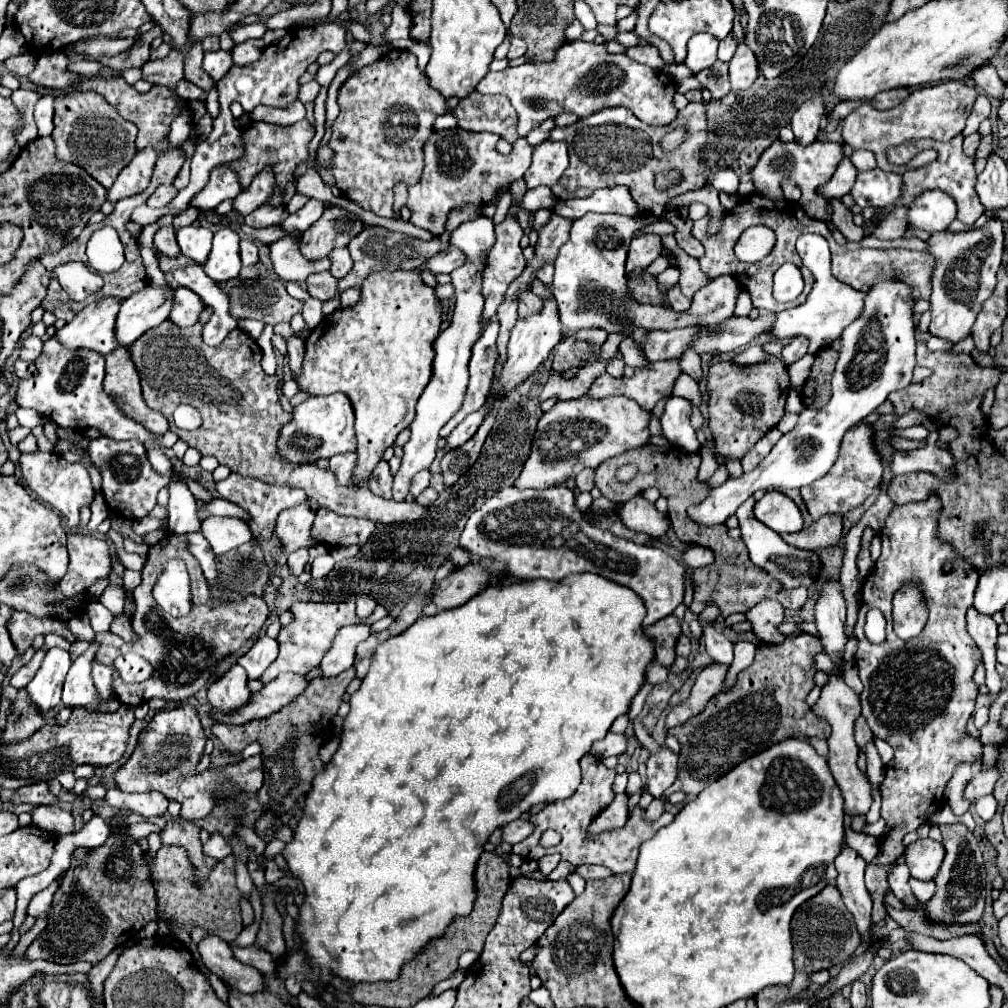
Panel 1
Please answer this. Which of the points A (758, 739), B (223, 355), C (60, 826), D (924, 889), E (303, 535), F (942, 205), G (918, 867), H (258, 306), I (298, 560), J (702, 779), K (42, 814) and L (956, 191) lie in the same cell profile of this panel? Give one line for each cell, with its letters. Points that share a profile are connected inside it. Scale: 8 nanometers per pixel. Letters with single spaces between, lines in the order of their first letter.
A J
B
C K
D
E
F
G
H
I
L

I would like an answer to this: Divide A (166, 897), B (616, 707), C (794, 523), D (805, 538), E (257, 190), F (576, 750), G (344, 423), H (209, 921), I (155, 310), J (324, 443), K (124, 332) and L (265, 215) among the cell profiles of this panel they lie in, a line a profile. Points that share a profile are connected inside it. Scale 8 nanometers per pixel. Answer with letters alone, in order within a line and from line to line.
A H
B F
C
D
E
G J
I K
L

